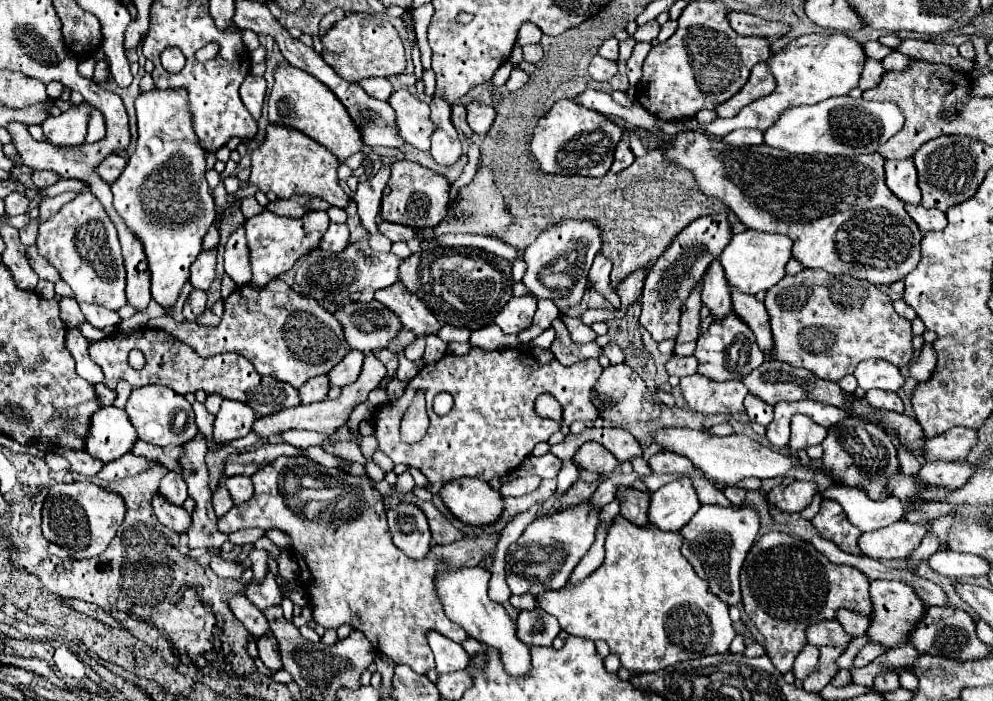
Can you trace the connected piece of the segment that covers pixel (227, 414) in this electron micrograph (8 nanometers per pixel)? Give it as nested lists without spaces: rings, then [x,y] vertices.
[[[225,399],[213,423],[213,447],[219,449],[225,443],[245,437],[255,421],[255,413],[241,401]]]

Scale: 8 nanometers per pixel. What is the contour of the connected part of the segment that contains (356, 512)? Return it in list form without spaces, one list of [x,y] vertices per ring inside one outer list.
[[[279,457],[273,463],[265,465],[257,473],[251,475],[255,485],[255,493],[251,501],[243,505],[235,505],[227,515],[219,519],[217,529],[221,533],[233,533],[247,527],[259,529],[279,529],[289,535],[291,547],[301,549],[293,551],[295,561],[299,563],[297,583],[305,589],[309,605],[313,609],[313,621],[323,625],[325,629],[339,629],[341,625],[351,625],[355,631],[361,631],[377,653],[387,655],[397,665],[405,663],[419,675],[425,675],[435,667],[433,653],[427,645],[427,633],[437,631],[451,641],[463,643],[467,633],[459,629],[445,613],[443,605],[439,605],[439,597],[435,593],[435,573],[439,573],[441,561],[445,559],[445,567],[475,567],[483,559],[483,553],[493,555],[499,535],[481,535],[481,537],[463,537],[461,541],[449,545],[433,545],[427,557],[419,561],[411,561],[401,549],[391,541],[391,533],[387,529],[387,517],[383,509],[383,497],[375,489],[375,483],[369,477],[355,477],[341,469],[327,469],[317,465],[307,457]]]

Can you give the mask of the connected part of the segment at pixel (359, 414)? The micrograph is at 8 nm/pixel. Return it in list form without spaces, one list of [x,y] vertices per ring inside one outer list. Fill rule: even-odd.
[[[368,402],[359,404],[349,417],[349,427],[353,435],[359,435],[358,427],[361,421],[371,421],[371,405]]]

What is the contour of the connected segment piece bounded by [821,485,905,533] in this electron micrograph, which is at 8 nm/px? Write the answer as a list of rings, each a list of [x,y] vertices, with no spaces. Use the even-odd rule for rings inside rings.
[[[831,485],[821,493],[821,497],[835,499],[843,507],[847,519],[863,533],[887,527],[905,517],[905,507],[897,497],[873,501],[861,489],[847,485]]]

